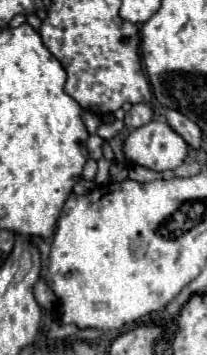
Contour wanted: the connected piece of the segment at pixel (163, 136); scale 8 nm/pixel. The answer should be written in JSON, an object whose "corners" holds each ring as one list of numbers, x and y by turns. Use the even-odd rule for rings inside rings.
{"corners":[[150,121,126,137,122,151,130,163,164,173,182,165,188,145,168,123]]}

